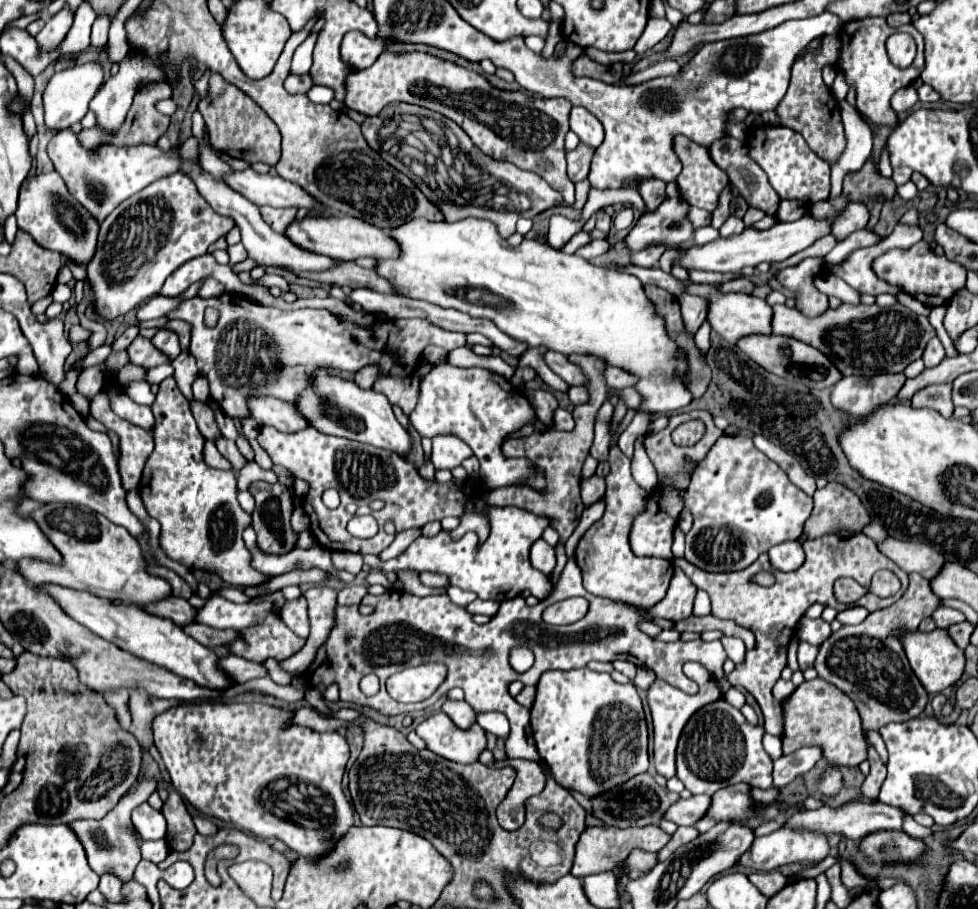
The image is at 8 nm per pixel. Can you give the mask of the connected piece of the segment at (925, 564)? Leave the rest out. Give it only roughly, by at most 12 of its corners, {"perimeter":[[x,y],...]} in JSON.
{"perimeter":[[926,543],[876,545],[906,573],[936,577],[944,557]]}

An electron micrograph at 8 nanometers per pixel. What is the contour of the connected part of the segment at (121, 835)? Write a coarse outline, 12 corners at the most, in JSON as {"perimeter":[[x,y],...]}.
{"perimeter":[[144,775],[100,821],[68,825],[98,875],[134,879],[140,837],[134,807],[156,791]]}

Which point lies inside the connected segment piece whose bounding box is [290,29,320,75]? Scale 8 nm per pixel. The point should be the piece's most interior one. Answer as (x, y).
(302, 61)

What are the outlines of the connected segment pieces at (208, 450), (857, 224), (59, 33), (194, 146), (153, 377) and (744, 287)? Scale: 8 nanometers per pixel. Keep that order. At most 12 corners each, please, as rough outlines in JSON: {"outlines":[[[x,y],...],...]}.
{"outlines":[[[206,441],[206,463],[218,469],[230,469],[232,465],[222,457],[214,441]],[[864,203],[848,205],[834,221],[832,235],[844,241],[866,229],[870,213]],[[68,7],[46,21],[36,35],[42,53],[64,41],[74,11]],[[194,137],[180,147],[180,157],[198,163]],[[170,363],[148,367],[144,381],[158,385],[174,375]],[[748,277],[720,285],[724,291],[754,291],[754,281]]]}

